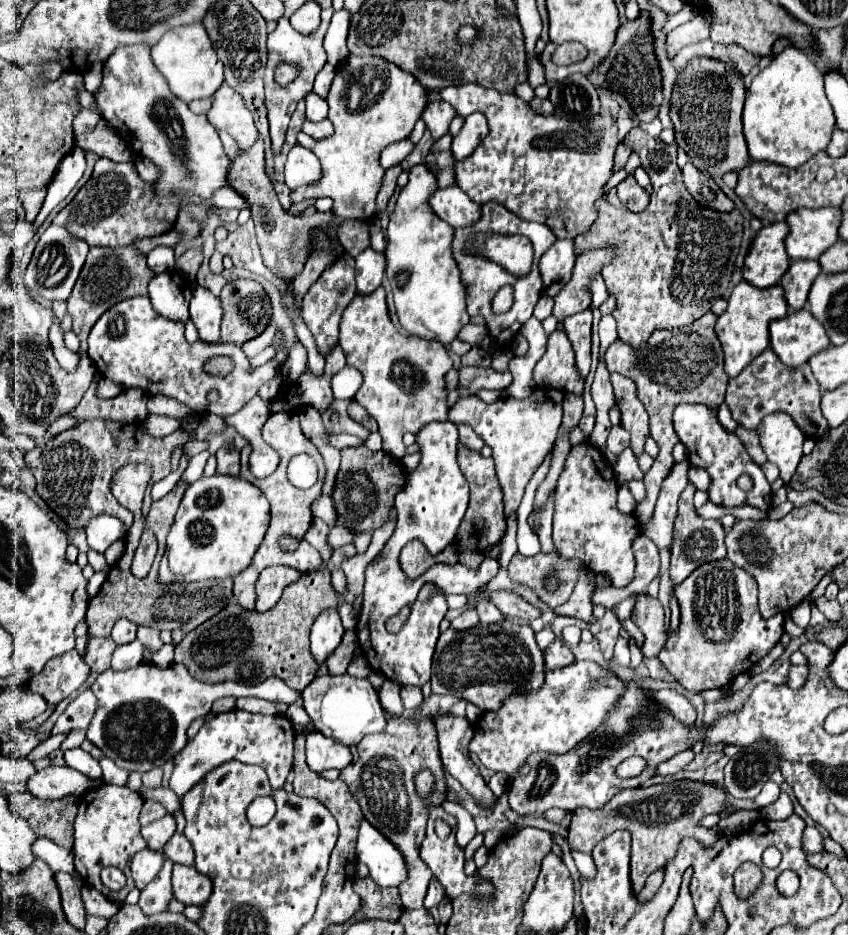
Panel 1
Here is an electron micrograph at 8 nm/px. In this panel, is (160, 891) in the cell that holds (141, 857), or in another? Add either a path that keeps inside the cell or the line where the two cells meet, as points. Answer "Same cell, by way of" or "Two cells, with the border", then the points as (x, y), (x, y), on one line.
Two cells, with the border (140, 891), (144, 890), (147, 884), (152, 882), (155, 876), (159, 874), (166, 858)

